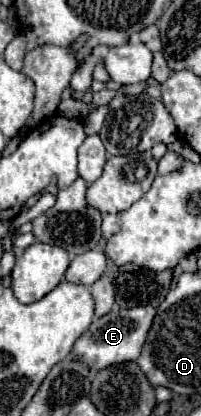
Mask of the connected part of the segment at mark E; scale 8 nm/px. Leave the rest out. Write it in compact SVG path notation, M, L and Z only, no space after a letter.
M151 304L119 310L117 314L111 312L111 314L105 314L101 318L93 318L89 330L75 342L73 354L81 356L83 362L91 370L101 370L101 368L107 368L111 364L137 360L141 354L143 342L147 338L147 330L151 328L153 318L155 318L155 308Z

